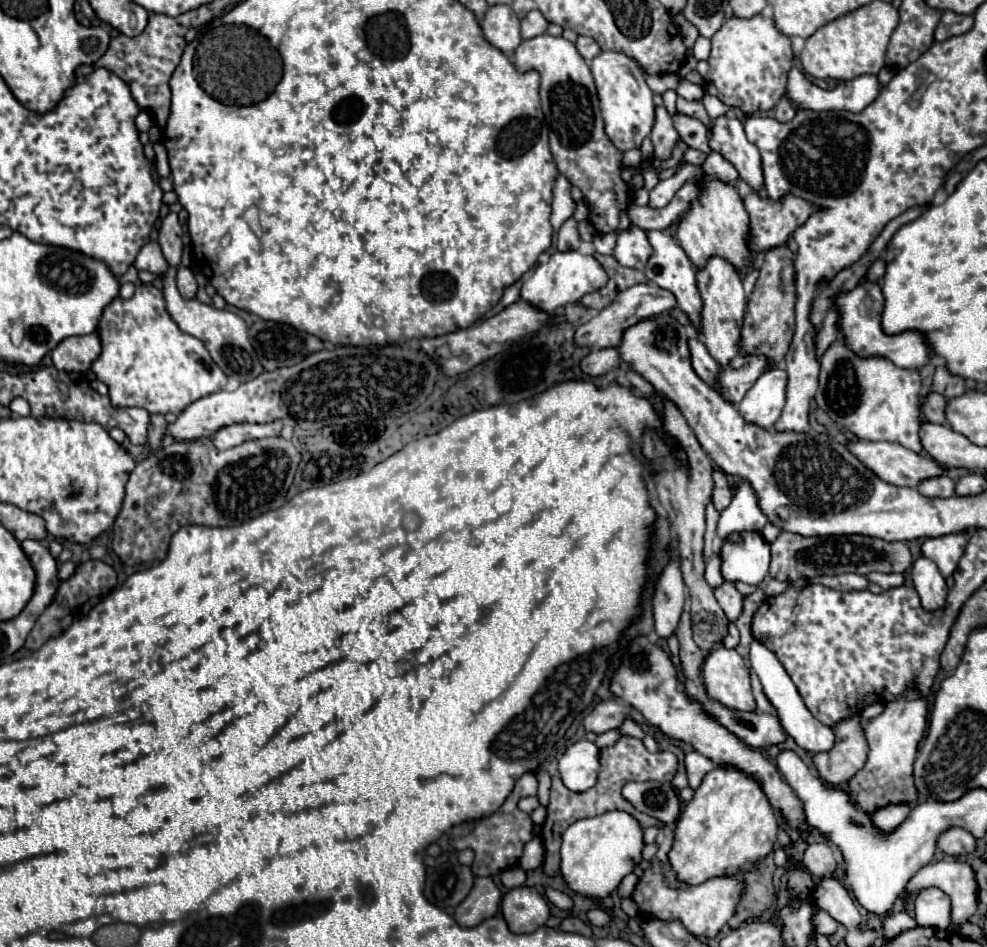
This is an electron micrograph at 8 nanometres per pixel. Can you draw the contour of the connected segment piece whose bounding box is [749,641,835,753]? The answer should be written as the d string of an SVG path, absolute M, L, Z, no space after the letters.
M753 641L751 643L751 655L749 655L749 663L751 663L751 669L757 673L757 677L761 679L761 685L763 685L763 693L765 697L769 699L769 703L775 707L775 713L785 729L787 735L791 735L795 739L795 743L799 747L803 747L805 751L811 751L811 753L819 753L819 751L829 751L835 743L835 733L831 727L819 723L811 711L807 711L795 683L791 681L791 677L787 675L785 667L779 663L779 659L775 657L773 651L769 651L767 647L763 647L763 643L759 641Z

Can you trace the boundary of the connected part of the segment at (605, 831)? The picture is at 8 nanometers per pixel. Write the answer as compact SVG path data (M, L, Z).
M611 811L591 819L579 819L567 827L561 843L561 875L565 885L585 897L605 899L641 861L643 829L625 811Z

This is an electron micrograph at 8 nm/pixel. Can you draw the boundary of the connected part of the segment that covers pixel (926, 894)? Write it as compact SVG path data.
M927 887L915 897L915 919L921 927L947 929L949 925L949 897L937 889Z

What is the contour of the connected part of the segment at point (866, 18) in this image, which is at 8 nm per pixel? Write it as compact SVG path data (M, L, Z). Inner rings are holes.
M873 1L817 29L801 51L801 67L815 79L847 81L865 73L877 75L885 67L887 43L899 25L899 11L891 3Z

